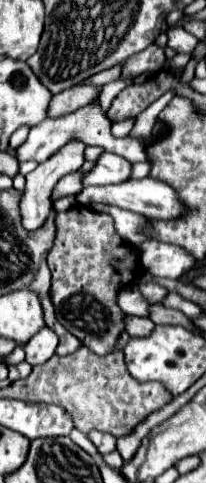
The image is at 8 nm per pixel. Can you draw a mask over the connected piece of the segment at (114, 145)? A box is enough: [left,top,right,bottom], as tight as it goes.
[16,101,150,163]

